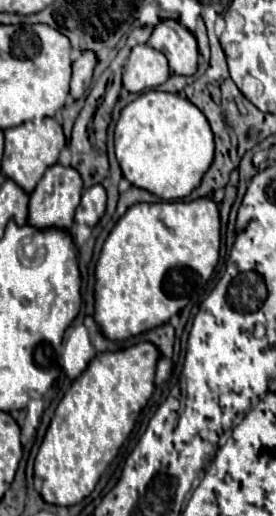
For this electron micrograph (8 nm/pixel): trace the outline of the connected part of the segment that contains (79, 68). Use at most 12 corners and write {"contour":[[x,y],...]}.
{"contour":[[86,51],[72,63],[70,95],[80,99],[92,81],[96,55]]}

